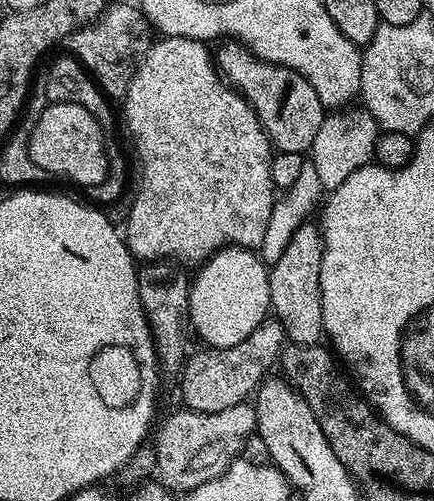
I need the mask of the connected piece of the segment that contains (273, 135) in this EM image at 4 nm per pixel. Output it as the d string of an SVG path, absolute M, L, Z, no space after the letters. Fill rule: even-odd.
M233 40L223 41L219 46L222 46L218 54L216 50L216 65L219 71L229 85L240 87L242 97L256 112L273 149L284 154L305 155L311 149L316 132L328 113L320 96L316 96L316 88L312 88L312 84L308 84L308 80L304 80L304 76L294 70L271 62L258 60L253 63L255 66L246 66L242 70L243 47Z

